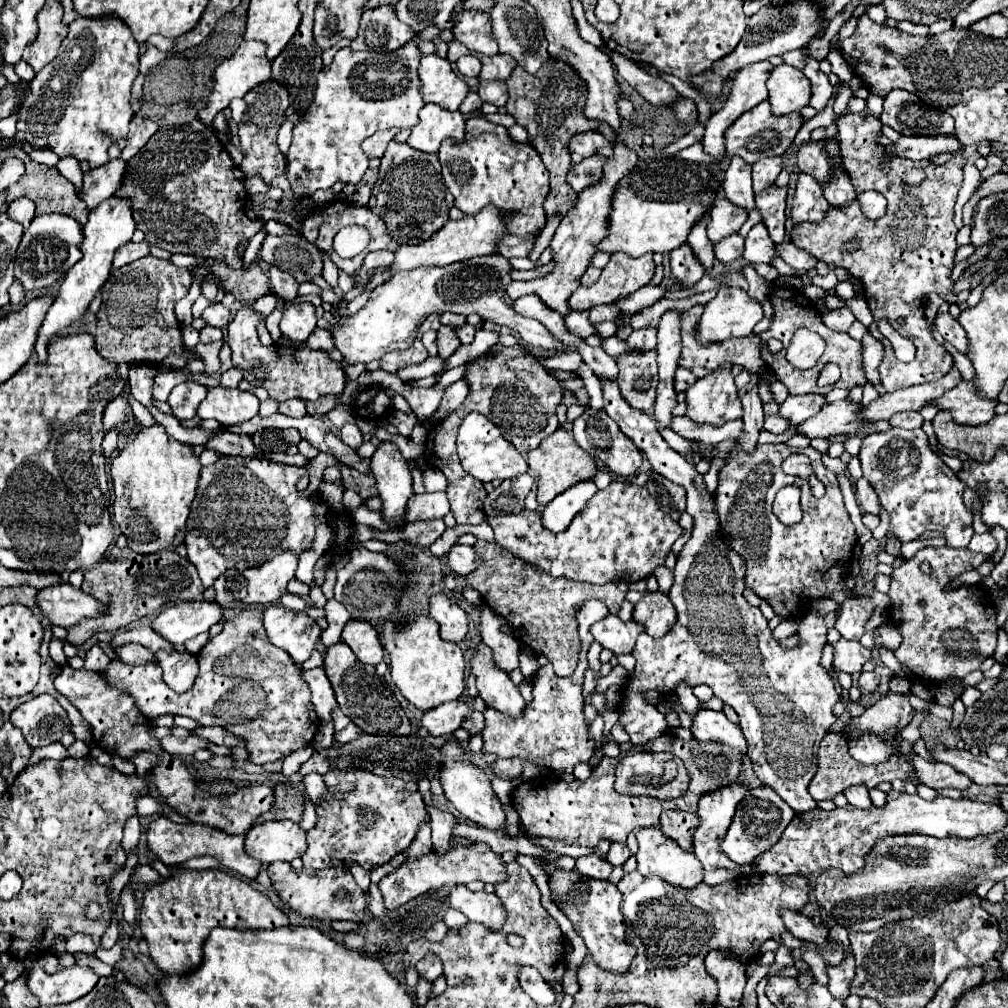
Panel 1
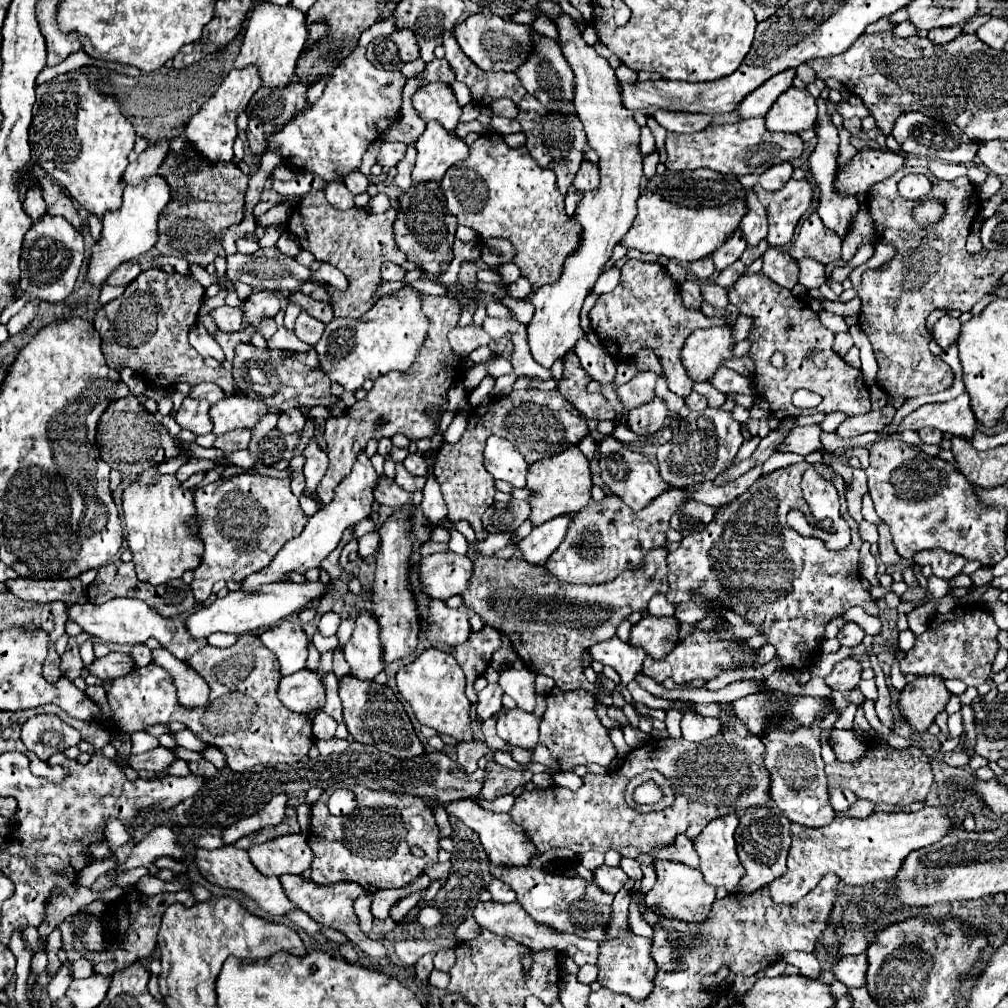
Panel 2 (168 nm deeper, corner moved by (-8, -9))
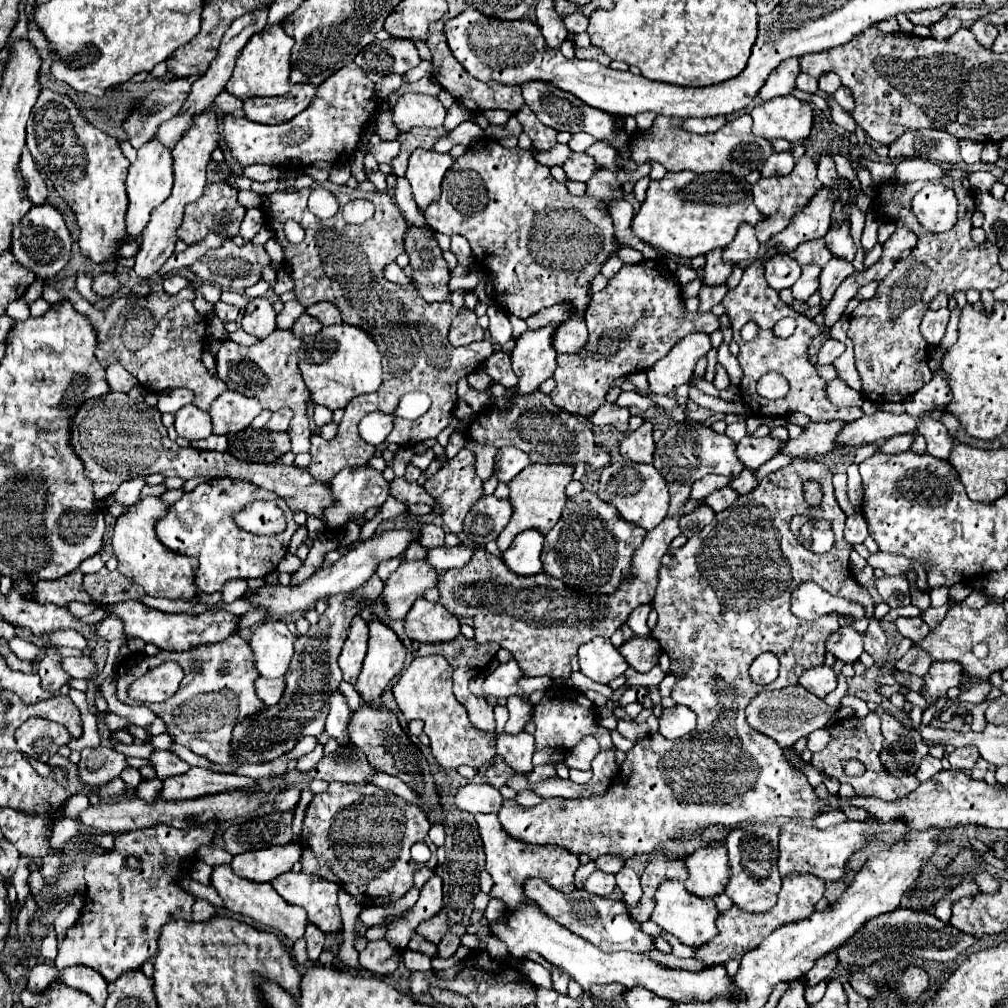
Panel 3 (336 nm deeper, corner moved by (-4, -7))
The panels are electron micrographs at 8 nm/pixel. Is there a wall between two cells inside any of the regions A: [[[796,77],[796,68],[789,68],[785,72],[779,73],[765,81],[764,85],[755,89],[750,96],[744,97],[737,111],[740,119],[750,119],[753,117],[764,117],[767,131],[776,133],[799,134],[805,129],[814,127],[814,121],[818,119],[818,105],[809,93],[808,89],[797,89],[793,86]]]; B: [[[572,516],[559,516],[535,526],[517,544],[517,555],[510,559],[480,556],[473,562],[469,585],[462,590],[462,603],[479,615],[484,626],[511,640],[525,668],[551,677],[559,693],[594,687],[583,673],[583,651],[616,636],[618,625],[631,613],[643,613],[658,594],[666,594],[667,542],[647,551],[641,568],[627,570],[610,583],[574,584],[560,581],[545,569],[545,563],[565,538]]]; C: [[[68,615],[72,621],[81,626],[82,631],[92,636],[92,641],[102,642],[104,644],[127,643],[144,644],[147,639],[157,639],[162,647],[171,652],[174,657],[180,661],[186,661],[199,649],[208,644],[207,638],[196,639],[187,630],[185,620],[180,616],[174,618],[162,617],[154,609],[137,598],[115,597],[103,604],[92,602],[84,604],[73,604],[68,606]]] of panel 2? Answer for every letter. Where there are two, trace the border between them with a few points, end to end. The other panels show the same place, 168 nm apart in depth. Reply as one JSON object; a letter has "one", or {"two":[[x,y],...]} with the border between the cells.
{"A":{"two":[[792,87],[787,88],[772,103],[764,116]]},"B":{"two":[[518,553],[530,564],[543,566]]},"C":"one"}

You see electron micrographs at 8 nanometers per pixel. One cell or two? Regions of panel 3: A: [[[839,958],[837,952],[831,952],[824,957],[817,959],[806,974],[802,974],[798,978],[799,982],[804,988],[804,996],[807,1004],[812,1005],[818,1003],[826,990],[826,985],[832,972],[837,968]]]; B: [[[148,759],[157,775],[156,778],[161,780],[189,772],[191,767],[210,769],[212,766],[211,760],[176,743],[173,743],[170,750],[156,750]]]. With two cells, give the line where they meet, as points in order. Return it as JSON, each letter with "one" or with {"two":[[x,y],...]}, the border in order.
{"A":{"two":[[806,974],[805,981],[808,985],[823,979],[827,980]]},"B":{"two":[[169,750],[180,758],[191,766]]}}

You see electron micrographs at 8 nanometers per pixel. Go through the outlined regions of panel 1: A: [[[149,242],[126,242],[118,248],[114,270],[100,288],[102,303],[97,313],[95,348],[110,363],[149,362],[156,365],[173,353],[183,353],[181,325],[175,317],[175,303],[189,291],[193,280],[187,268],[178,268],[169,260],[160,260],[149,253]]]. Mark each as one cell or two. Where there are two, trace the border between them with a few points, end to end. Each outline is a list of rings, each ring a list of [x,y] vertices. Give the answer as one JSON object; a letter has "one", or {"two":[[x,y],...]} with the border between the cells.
{"A":{"two":[[149,255],[131,263],[114,269]]}}

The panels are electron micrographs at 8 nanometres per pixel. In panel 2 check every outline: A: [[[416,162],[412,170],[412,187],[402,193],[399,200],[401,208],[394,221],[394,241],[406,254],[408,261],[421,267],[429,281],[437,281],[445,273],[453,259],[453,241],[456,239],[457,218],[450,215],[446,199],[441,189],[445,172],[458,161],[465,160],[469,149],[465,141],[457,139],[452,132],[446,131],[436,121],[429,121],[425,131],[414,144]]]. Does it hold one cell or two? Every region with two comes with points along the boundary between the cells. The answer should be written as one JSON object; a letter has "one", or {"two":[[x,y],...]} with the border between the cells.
{"A":{"two":[[412,184],[428,181],[436,181],[439,184]]}}

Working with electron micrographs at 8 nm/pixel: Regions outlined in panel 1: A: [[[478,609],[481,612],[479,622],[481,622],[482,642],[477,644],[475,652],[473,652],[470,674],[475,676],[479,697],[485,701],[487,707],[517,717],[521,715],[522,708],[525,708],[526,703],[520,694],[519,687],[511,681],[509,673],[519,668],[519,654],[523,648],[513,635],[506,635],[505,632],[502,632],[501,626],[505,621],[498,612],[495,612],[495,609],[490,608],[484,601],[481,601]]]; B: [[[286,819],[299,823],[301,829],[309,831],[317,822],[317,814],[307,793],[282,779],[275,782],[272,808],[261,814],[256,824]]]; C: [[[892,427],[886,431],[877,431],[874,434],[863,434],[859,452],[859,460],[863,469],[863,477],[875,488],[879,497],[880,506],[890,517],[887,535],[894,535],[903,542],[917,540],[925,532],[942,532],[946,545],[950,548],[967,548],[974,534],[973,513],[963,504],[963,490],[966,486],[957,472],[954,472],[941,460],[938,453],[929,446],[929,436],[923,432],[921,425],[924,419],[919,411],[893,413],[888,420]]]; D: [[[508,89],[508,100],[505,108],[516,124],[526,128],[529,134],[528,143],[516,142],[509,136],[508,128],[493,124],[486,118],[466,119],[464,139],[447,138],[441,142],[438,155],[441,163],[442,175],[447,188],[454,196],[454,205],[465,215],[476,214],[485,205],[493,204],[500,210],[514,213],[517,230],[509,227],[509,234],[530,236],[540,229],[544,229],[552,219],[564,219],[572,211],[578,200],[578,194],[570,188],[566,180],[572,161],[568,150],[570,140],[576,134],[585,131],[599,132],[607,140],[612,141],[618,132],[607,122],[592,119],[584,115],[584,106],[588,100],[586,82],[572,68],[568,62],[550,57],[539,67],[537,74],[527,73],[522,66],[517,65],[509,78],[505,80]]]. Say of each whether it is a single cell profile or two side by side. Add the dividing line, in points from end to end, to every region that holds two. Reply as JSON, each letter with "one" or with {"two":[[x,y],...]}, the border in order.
{"A":{"two":[[482,642],[492,650],[496,663],[508,673]]},"B":{"two":[[304,793],[305,807],[299,822]]},"C":{"two":[[892,427],[906,429],[920,427]]},"D":{"two":[[528,142],[540,156],[549,175],[549,191],[542,203],[544,218],[547,221]]}}

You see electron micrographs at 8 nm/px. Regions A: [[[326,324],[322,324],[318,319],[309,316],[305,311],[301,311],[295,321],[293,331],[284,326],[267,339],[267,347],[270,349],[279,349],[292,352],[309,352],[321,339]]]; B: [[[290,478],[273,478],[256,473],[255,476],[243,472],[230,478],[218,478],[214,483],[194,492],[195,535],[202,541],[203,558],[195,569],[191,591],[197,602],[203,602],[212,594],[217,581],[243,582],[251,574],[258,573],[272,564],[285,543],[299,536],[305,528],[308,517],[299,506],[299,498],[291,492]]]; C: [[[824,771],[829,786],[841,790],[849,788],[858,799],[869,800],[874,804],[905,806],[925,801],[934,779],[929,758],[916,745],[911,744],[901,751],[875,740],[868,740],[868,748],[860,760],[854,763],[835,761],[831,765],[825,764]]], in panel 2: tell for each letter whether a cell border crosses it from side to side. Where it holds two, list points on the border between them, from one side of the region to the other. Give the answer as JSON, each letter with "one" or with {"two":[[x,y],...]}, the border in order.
{"A":{"two":[[294,330],[293,332],[301,340],[313,346]]},"B":"one","C":"one"}

